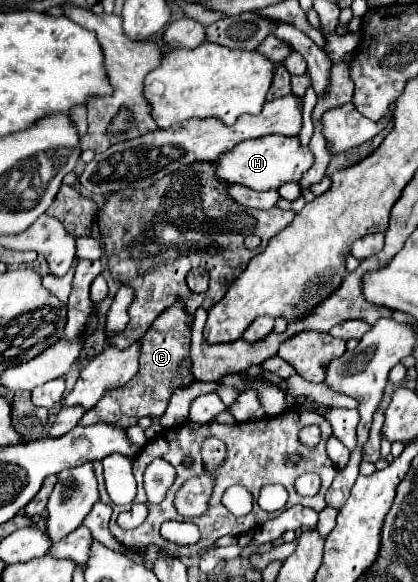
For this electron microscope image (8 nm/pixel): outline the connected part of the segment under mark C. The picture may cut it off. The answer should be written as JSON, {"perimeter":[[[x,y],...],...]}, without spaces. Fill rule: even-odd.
{"perimeter":[[[177,300],[171,308],[159,314],[151,324],[151,328],[145,332],[145,336],[137,342],[141,348],[139,372],[125,386],[107,392],[97,402],[95,408],[83,414],[79,424],[89,426],[89,424],[107,422],[127,429],[129,426],[135,426],[137,420],[143,416],[161,418],[173,392],[177,388],[185,388],[195,382],[191,376],[191,358],[189,358],[191,326],[193,326],[193,316],[187,316],[185,304],[181,300]]]}

